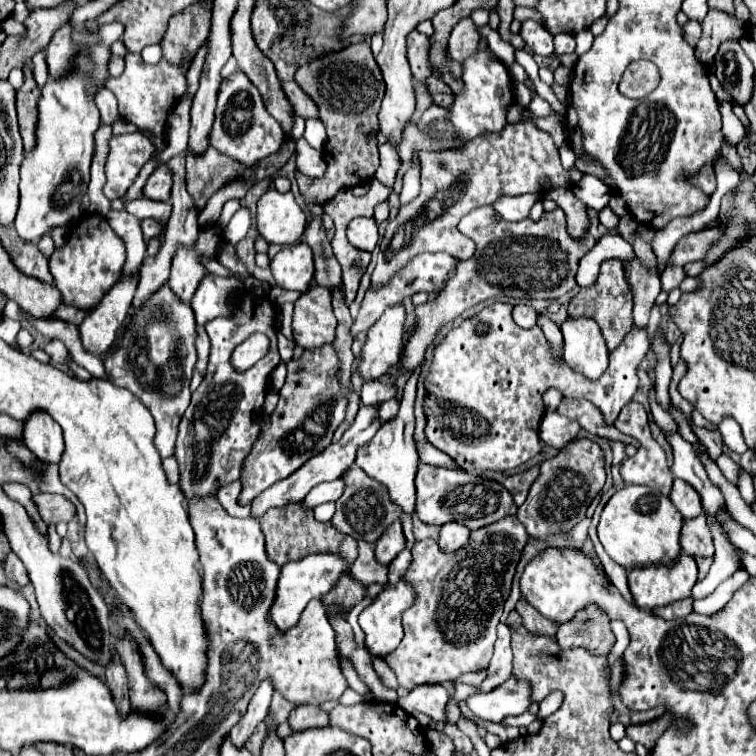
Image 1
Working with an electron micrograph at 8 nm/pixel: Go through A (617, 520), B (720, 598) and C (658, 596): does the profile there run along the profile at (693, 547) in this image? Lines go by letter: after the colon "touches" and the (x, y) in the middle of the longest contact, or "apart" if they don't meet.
A: touches (679, 536)
B: apart
C: touches (688, 554)

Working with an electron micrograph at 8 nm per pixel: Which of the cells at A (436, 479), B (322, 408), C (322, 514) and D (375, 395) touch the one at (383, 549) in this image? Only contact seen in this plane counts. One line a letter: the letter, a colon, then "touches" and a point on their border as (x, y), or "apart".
A: apart
B: apart
C: apart
D: apart

